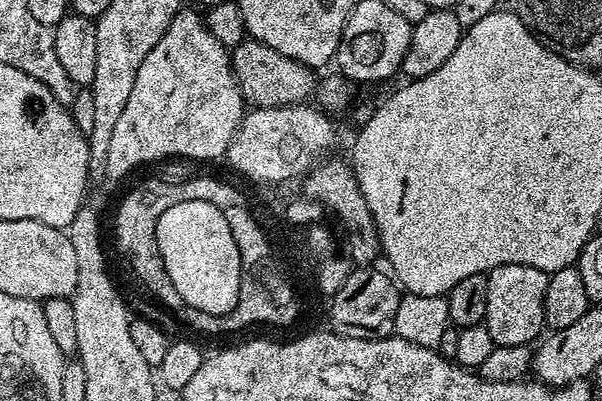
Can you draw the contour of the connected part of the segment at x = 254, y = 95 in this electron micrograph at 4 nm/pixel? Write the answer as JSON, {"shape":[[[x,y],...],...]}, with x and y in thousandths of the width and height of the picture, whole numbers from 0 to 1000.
{"shape":[[[407,92],[400,110],[385,120],[384,155],[387,190],[400,224],[409,259],[424,267],[492,267],[505,259],[507,247],[522,234],[522,170],[503,162],[483,142],[470,142],[463,122],[450,122],[450,112],[437,112],[437,102]]]}

